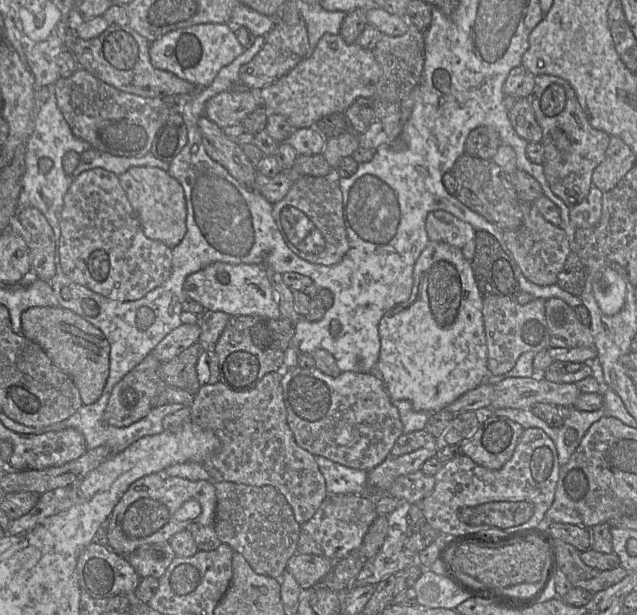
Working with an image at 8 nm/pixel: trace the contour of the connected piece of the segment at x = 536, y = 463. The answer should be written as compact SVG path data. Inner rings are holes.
M527 428L523 430L512 457L501 469L487 469L463 454L443 464L433 476L432 492L419 505L427 523L449 536L446 540L477 536L499 541L514 534L540 530L539 524L554 502L559 471L558 455L552 440L539 428Z

